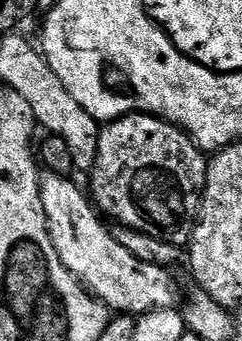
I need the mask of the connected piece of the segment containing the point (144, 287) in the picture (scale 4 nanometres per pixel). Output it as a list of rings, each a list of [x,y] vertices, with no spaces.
[[[47,173],[42,178],[43,212],[46,217],[48,232],[51,234],[52,244],[55,245],[64,268],[72,276],[78,278],[94,298],[118,314],[141,316],[153,309],[171,309],[175,305],[174,301],[178,298],[178,290],[174,287],[173,280],[170,279],[171,271],[165,266],[157,266],[154,263],[138,260],[136,256],[128,252],[128,249],[118,244],[110,235],[111,227],[101,222],[103,219],[100,217],[99,211],[93,201],[84,193],[83,187],[81,190],[76,183],[70,181],[74,180],[51,173]]]

